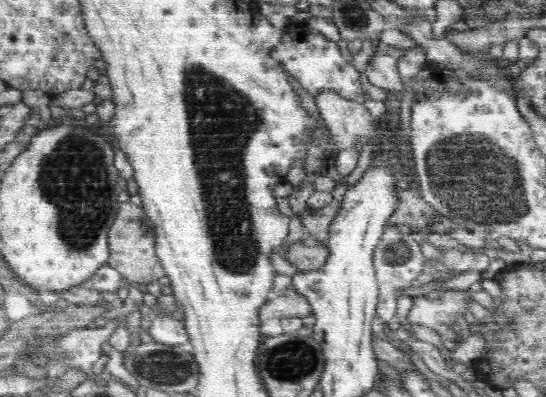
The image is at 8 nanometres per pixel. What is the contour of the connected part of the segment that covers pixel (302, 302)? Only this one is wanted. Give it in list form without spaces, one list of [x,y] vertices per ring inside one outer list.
[[[299,295],[276,296],[269,299],[268,303],[260,310],[260,322],[265,323],[270,319],[285,319],[285,317],[303,318],[313,312],[308,300]]]

